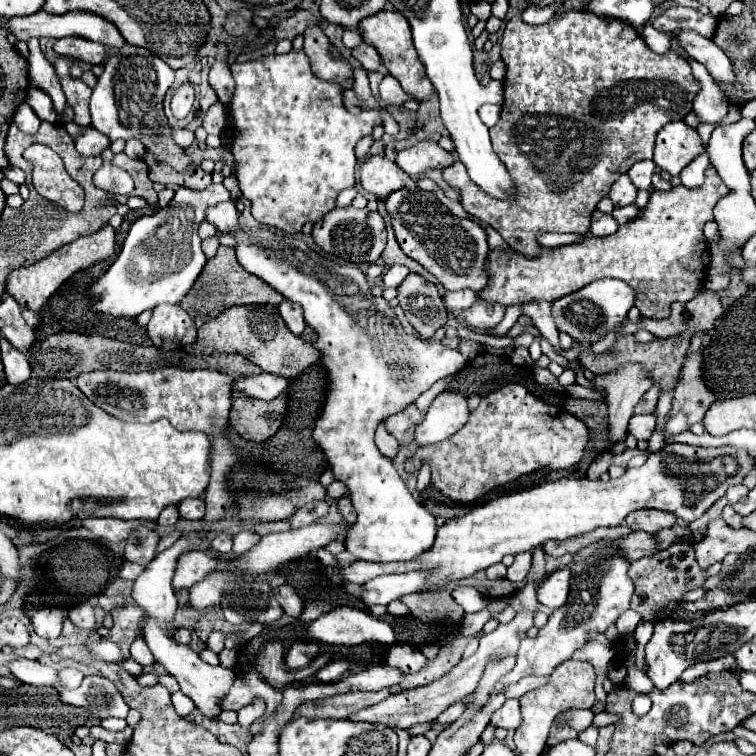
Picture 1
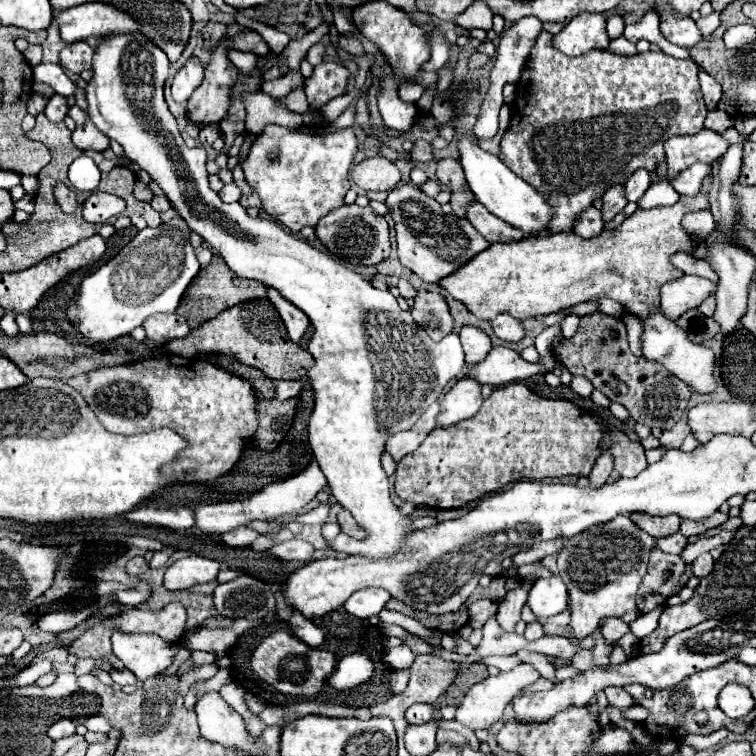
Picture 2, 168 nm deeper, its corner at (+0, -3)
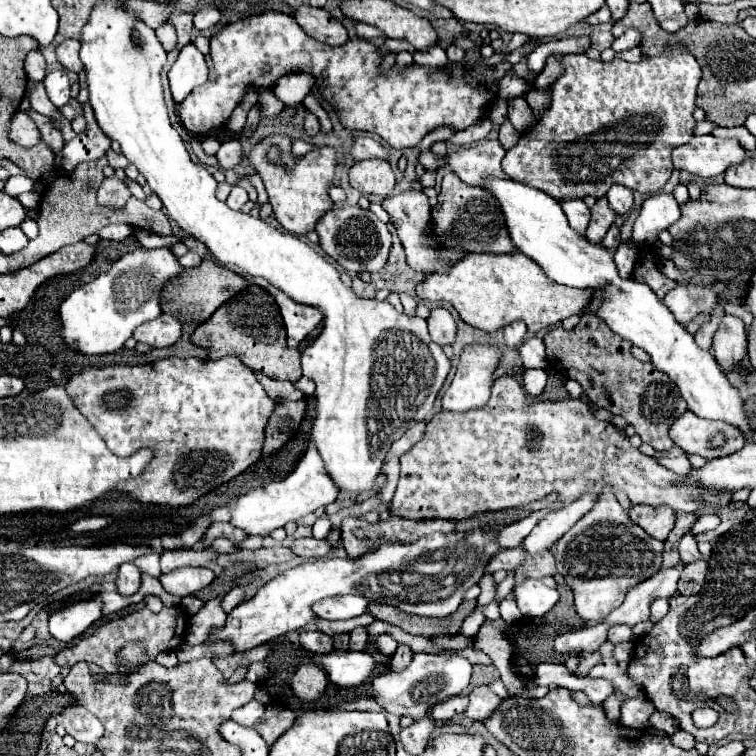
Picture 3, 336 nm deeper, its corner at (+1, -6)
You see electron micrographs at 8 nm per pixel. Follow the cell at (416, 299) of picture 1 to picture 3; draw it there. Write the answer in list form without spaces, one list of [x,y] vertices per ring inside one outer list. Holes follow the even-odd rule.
[[[433,308],[429,318],[427,318],[427,324],[429,324],[429,334],[431,334],[433,342],[437,342],[439,346],[453,344],[453,340],[455,340],[455,320],[449,314],[447,308]]]

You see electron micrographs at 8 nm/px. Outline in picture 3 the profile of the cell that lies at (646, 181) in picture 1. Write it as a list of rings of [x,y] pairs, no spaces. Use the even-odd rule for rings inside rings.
[[[615,184],[615,186],[607,192],[607,200],[609,200],[611,208],[613,208],[617,214],[625,214],[625,212],[629,212],[631,206],[633,206],[633,190],[629,190],[627,186]]]

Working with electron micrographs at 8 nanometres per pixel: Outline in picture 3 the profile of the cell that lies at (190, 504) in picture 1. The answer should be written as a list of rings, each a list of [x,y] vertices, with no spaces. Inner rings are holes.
[[[313,444],[307,446],[303,458],[295,466],[295,470],[279,480],[267,484],[267,488],[255,488],[247,494],[243,494],[233,506],[231,506],[231,520],[235,528],[245,530],[247,534],[261,534],[269,536],[275,528],[283,528],[291,520],[299,520],[311,512],[315,512],[319,506],[331,504],[339,496],[339,490],[335,490],[335,484],[331,484],[331,478],[327,476],[323,468],[323,460]]]

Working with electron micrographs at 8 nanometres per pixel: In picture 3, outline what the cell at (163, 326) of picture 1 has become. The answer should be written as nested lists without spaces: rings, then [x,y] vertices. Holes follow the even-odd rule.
[[[161,314],[155,320],[141,324],[133,336],[137,342],[145,342],[153,348],[165,348],[181,338],[181,322],[175,316]]]

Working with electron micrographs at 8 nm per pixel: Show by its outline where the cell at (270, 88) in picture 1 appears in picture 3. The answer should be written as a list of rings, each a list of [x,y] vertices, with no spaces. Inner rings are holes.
[[[273,134],[265,140],[261,140],[247,156],[249,166],[255,168],[255,172],[261,176],[267,194],[269,194],[269,204],[273,206],[273,214],[277,218],[277,222],[291,234],[307,234],[311,230],[315,230],[317,220],[329,212],[333,208],[333,200],[329,198],[329,188],[333,186],[333,178],[335,178],[335,168],[337,168],[337,150],[331,146],[321,146],[317,150],[307,152],[301,158],[293,156],[291,150],[293,142],[287,142],[285,134]],[[271,146],[279,146],[283,152],[283,162],[285,162],[285,170],[275,168],[267,162],[267,150]]]

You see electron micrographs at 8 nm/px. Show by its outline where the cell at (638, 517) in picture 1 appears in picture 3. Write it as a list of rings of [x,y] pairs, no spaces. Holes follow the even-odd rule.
[[[633,506],[629,510],[629,518],[639,524],[649,536],[659,538],[659,540],[667,540],[669,532],[675,526],[675,512],[667,506]]]

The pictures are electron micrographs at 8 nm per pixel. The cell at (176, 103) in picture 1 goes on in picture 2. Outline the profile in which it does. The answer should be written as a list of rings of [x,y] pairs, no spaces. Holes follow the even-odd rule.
[[[190,57],[186,65],[174,75],[172,81],[172,97],[178,103],[186,103],[192,91],[202,83],[204,79],[204,65],[200,63],[198,57]]]

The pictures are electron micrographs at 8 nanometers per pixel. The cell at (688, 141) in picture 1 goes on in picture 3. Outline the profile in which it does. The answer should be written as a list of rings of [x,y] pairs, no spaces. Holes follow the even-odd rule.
[[[713,134],[695,136],[693,142],[673,148],[675,170],[687,170],[701,178],[723,174],[731,164],[739,164],[747,158],[747,152],[737,140],[715,138]]]

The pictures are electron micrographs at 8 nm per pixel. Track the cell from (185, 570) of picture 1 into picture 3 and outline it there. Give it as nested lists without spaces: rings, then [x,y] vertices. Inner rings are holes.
[[[183,566],[183,568],[175,568],[169,574],[163,574],[159,578],[159,582],[163,584],[163,588],[173,594],[173,596],[187,596],[187,594],[195,594],[201,588],[209,586],[213,582],[215,574],[213,570],[205,568],[205,566]]]

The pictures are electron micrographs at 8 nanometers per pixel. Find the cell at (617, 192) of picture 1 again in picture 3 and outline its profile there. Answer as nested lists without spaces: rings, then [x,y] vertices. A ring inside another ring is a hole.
[[[607,196],[599,198],[597,204],[591,208],[591,224],[587,228],[587,240],[593,244],[599,244],[605,236],[605,232],[609,230],[609,226],[615,222],[617,214],[611,210]]]

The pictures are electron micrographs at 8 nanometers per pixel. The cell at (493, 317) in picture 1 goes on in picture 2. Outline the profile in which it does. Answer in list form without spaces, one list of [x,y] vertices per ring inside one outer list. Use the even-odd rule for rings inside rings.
[[[498,315],[494,321],[492,321],[492,327],[496,331],[496,335],[502,339],[502,341],[508,341],[508,343],[516,343],[520,339],[524,339],[526,331],[522,327],[522,323],[518,319],[514,319],[512,315]]]

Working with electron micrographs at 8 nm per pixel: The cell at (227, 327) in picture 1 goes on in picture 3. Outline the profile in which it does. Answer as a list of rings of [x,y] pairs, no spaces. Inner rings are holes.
[[[249,284],[247,290],[231,298],[231,302],[223,304],[207,322],[199,324],[191,334],[191,342],[203,350],[207,350],[209,358],[225,358],[235,356],[251,370],[263,372],[275,380],[297,382],[301,378],[301,354],[295,348],[287,346],[283,318],[275,300],[259,286]]]

